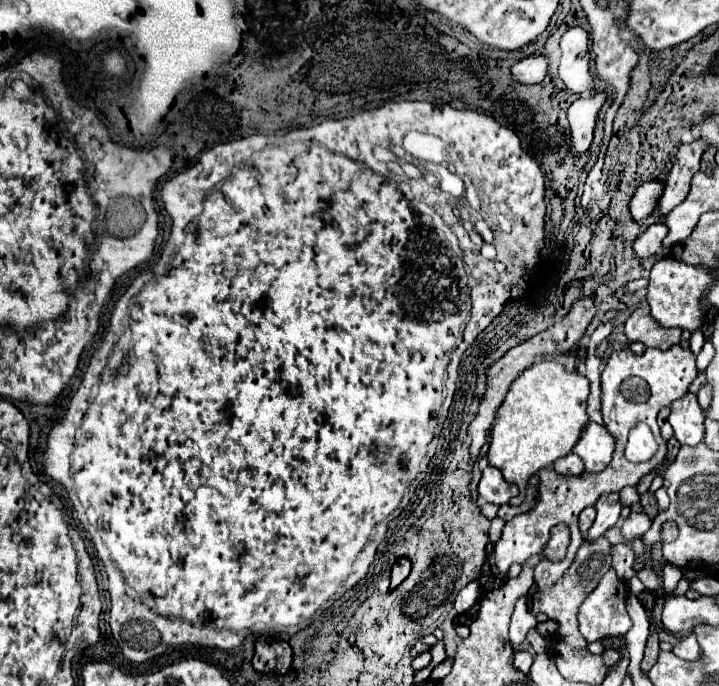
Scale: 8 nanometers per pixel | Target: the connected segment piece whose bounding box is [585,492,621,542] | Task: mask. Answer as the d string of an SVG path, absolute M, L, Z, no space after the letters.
M613 492L613 494L603 494L597 504L597 518L593 522L593 526L587 530L585 538L587 542L589 540L597 540L597 536L603 536L611 526L615 526L615 522L619 520L619 514L621 514L621 502L619 502L619 494Z

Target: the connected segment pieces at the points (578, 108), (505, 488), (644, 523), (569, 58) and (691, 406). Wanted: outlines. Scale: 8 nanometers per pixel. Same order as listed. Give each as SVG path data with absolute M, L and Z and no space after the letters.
M595 94L587 98L579 98L569 106L569 126L571 126L571 146L569 154L573 158L585 154L593 140L593 128L599 114L601 104L605 102L605 94Z
M487 466L479 482L479 496L489 504L501 506L501 504L507 504L513 496L517 496L517 486L505 482L501 472Z
M641 510L641 512L631 512L629 518L623 522L621 532L623 532L623 536L625 536L627 540L631 540L631 538L635 538L635 536L641 538L641 536L649 530L649 526L651 526L651 518L647 516L645 510Z
M569 28L561 38L559 78L575 94L587 94L593 88L595 80L589 74L587 36L579 36L579 28Z
M687 392L683 398L675 400L671 404L671 414L669 414L669 424L675 430L675 438L681 444L697 446L703 440L703 410L697 404L697 396Z

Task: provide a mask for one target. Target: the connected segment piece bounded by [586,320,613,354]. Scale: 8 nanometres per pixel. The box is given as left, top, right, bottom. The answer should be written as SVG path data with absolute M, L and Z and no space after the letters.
M613 320L607 323L601 323L591 335L590 343L587 346L587 354L595 354L595 350L604 339L606 339L613 330Z

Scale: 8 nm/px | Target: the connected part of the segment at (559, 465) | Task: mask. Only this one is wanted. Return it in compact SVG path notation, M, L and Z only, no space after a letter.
M569 452L567 456L559 458L555 464L553 464L555 472L559 474L581 474L585 470L585 464L581 464L581 458L575 454L575 452Z

